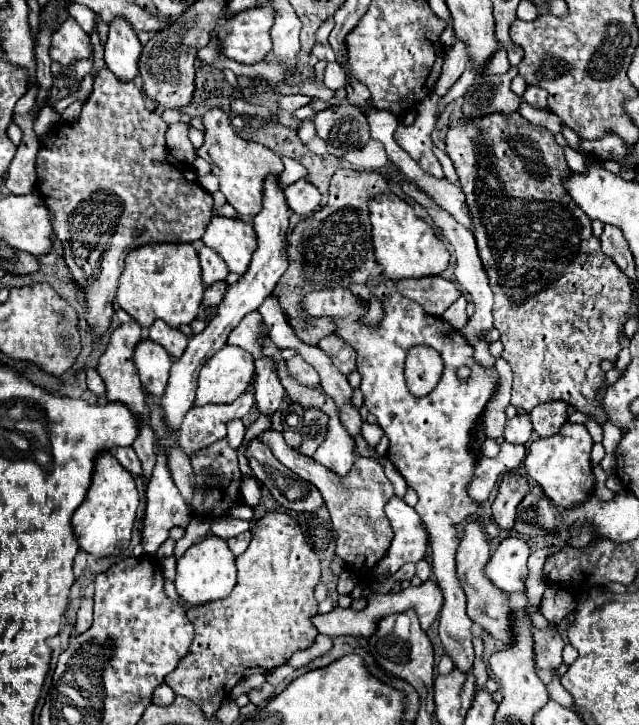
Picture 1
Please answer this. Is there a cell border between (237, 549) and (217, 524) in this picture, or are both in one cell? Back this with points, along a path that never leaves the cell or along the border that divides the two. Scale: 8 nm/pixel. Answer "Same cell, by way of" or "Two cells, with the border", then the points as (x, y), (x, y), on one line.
Two cells, with the border (227, 540), (250, 530)

